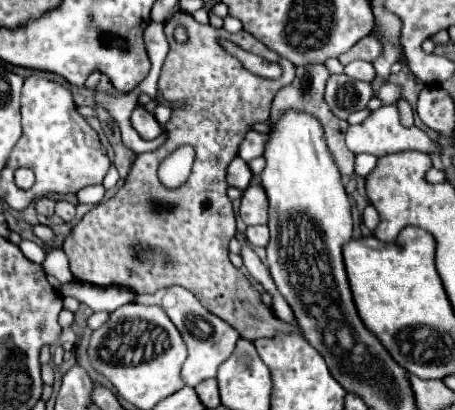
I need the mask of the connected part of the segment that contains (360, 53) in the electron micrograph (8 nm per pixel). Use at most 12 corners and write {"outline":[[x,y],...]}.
{"outline":[[368,35],[358,40],[338,60],[348,64],[350,60],[372,62],[380,46]]}

